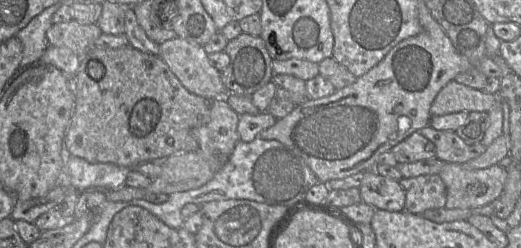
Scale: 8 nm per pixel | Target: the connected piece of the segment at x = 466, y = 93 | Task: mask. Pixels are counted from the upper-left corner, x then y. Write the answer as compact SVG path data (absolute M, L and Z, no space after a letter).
M454 79L448 82L436 95L430 107L431 116L442 116L457 112L489 112L497 95L485 93Z

